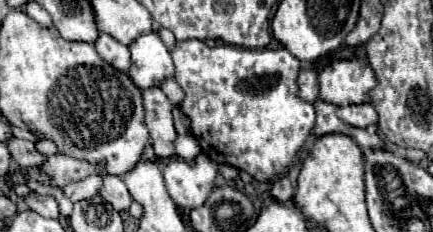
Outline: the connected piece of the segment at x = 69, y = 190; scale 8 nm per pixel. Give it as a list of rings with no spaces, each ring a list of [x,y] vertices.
[[[91,175],[91,177],[87,177],[87,179],[81,179],[81,181],[67,184],[62,190],[73,203],[76,203],[77,201],[83,201],[83,199],[95,197],[95,195],[99,193],[101,181],[103,181],[103,177]]]

